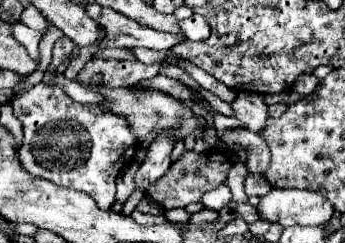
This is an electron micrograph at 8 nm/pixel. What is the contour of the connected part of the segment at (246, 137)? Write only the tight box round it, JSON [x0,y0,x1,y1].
[222,127,270,173]

